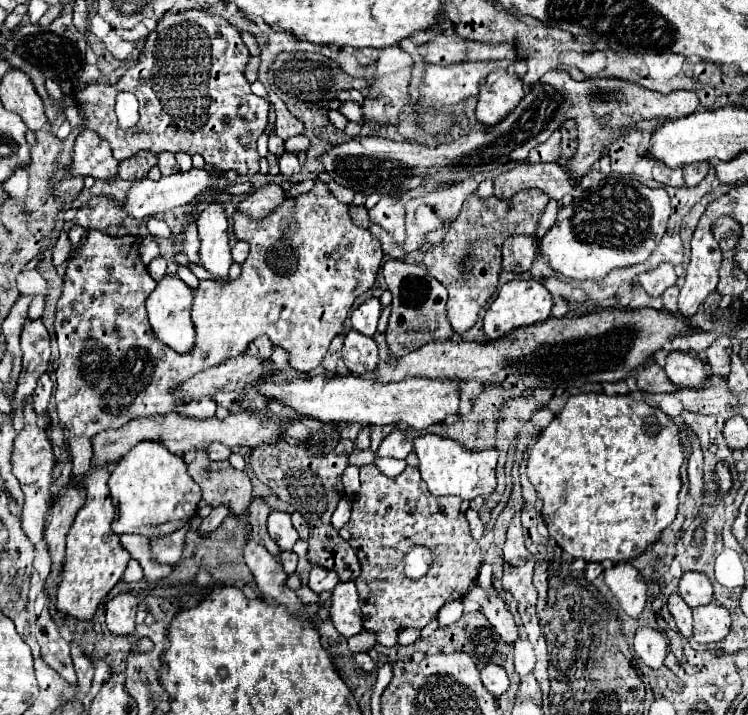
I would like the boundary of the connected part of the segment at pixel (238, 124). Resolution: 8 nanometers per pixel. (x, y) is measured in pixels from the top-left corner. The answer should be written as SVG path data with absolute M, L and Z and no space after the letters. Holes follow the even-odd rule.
M204 10L178 12L158 20L156 30L150 32L144 42L136 66L126 70L116 84L88 84L84 90L74 92L74 100L80 104L86 128L92 128L94 132L102 134L104 140L108 140L116 160L126 160L140 150L186 150L188 154L200 154L206 162L222 170L234 170L236 174L256 174L260 160L256 140L266 130L270 102L252 94L250 84L244 78L244 66L248 60L250 56L238 30L222 16L208 14ZM118 92L132 92L140 102L140 120L132 128L118 128L118 118L114 112Z

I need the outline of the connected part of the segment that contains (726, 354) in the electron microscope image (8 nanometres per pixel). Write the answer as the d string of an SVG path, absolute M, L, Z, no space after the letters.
M722 336L718 340L714 340L710 344L710 348L706 350L708 356L708 364L714 372L718 372L720 376L726 376L730 372L730 354L732 354L732 344L728 336Z

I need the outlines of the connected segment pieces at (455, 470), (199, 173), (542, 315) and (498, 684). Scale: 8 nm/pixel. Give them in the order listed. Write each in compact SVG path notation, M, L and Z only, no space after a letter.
M424 434L412 440L414 452L420 460L420 474L422 480L428 484L430 492L436 496L460 496L462 500L472 500L476 496L490 496L496 490L496 462L498 462L498 450L496 448L484 448L480 452L466 450L452 438L442 438L434 434Z
M190 168L188 172L178 172L178 174L172 174L172 176L164 176L158 182L154 182L150 178L140 178L130 186L122 208L132 218L150 218L150 216L156 216L160 212L180 208L180 206L186 206L186 204L194 202L206 188L212 188L218 180L220 180L218 176L212 176L210 172L206 172L202 168Z
M516 278L516 280L510 280L502 286L498 298L486 310L486 314L484 314L484 332L486 332L488 340L500 340L500 338L506 338L516 328L532 326L532 324L548 320L550 312L552 312L550 292L534 278L530 278L530 280Z
M488 664L486 668L480 670L480 676L482 676L482 682L488 688L488 692L494 694L496 698L500 698L506 692L506 688L508 688L508 676L506 676L502 666Z

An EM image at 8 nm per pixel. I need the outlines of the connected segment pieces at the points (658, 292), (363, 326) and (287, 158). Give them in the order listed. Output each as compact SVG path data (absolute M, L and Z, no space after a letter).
M660 264L658 268L644 272L638 276L638 282L644 286L644 290L648 292L648 296L656 298L662 296L666 288L676 284L676 274L674 274L674 266L672 264Z
M370 298L364 304L360 304L352 312L352 330L364 334L364 336L374 336L376 334L376 324L382 312L382 304L378 298Z
M284 152L284 154L280 156L280 160L278 160L278 166L280 166L280 172L282 172L284 176L294 176L294 174L300 172L300 162L298 162L296 154Z

